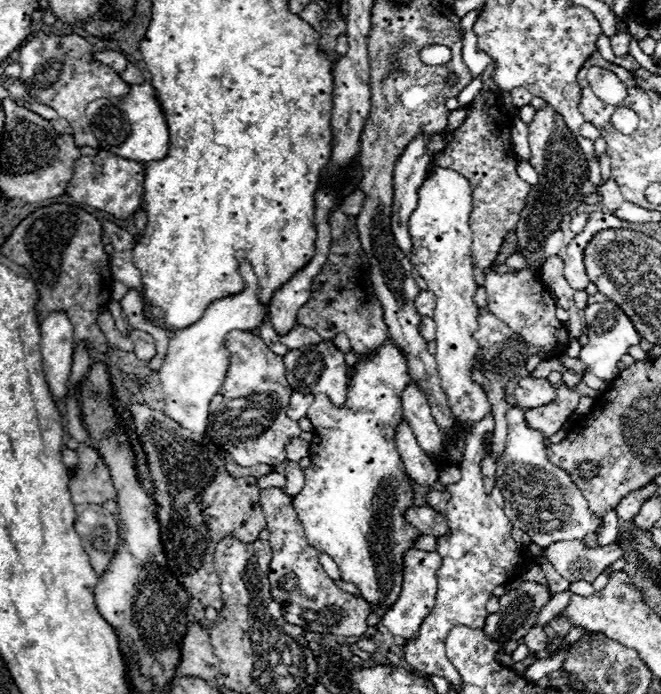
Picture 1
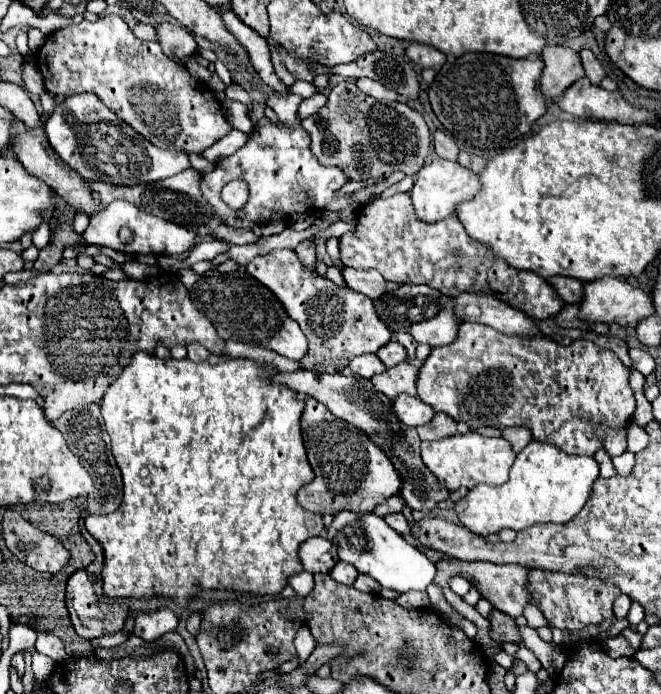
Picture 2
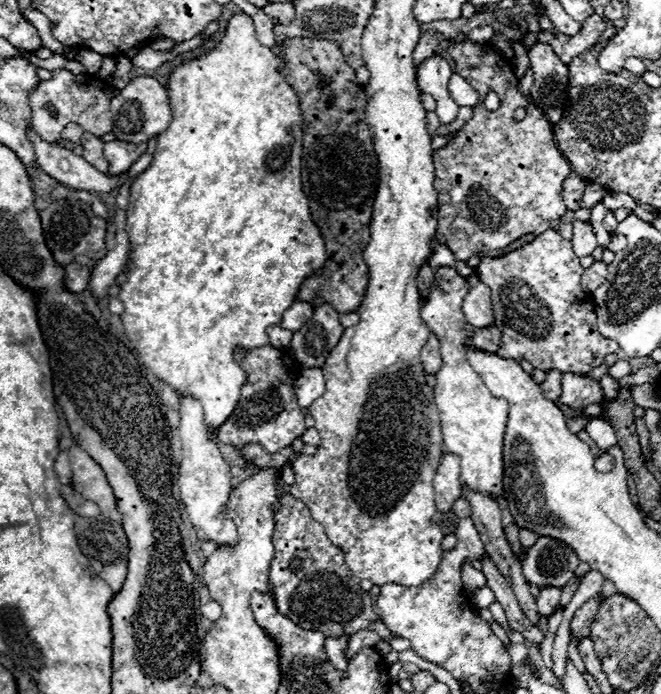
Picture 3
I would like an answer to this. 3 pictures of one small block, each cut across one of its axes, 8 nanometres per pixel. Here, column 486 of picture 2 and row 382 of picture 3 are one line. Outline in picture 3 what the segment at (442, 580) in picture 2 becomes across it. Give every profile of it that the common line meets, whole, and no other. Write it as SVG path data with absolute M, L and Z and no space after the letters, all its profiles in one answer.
M562 374L562 396L560 402L572 408L586 408L588 404L600 404L604 390L598 380L580 374Z

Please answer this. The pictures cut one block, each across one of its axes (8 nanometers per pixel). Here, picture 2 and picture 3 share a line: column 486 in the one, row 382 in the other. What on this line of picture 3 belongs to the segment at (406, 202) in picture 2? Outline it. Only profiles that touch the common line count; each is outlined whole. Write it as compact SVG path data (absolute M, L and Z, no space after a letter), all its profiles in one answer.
M270 344L250 350L246 358L236 354L236 360L248 372L248 380L242 386L242 398L236 406L236 412L216 430L218 440L232 446L260 442L266 452L278 452L290 446L298 436L306 432L304 414L296 402L296 392L292 384L300 374L300 366Z

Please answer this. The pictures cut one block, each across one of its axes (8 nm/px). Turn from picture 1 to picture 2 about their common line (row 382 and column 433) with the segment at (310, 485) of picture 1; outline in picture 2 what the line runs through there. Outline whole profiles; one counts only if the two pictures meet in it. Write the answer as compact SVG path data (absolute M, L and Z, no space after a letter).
M460 322L458 324L458 336L452 344L448 346L440 346L440 348L432 348L430 356L426 358L426 362L422 364L420 372L418 372L418 398L426 404L430 404L436 412L444 412L448 416L452 416L456 422L464 422L470 428L478 428L478 426L496 426L496 428L506 428L506 426L520 426L520 424L528 424L528 428L532 428L534 440L552 444L556 448L560 448L566 454L574 454L574 456L594 456L596 450L602 448L602 440L596 434L596 426L600 422L604 422L608 428L616 430L622 428L624 424L632 422L634 410L636 410L636 400L632 394L632 388L628 384L628 376L630 370L618 360L618 356L612 350L604 350L600 346L596 346L594 342L588 340L574 340L570 346L560 346L554 340L536 334L536 336L508 336L502 332L496 332L494 328L488 328L484 324L476 324L476 322Z

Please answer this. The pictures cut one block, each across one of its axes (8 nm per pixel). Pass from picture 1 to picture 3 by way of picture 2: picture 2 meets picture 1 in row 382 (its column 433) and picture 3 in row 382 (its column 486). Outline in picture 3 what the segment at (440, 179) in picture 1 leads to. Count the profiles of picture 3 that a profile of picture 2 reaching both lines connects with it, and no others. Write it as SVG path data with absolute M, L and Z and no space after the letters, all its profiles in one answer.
M438 268L438 290L432 290L422 306L422 320L440 340L442 368L436 372L434 402L440 412L442 436L446 452L458 454L462 466L462 482L482 494L504 498L504 432L508 420L508 402L492 396L482 378L472 370L466 360L466 344L470 338L470 326L460 310L470 286L454 268Z

